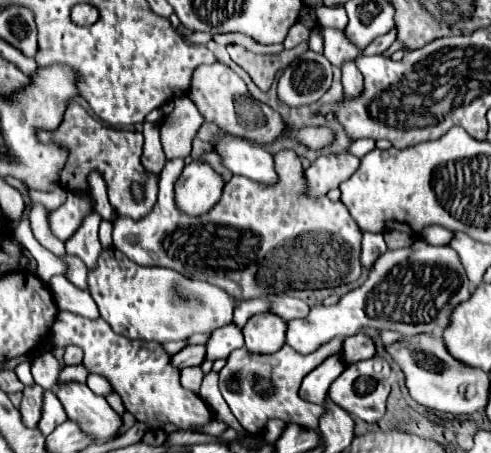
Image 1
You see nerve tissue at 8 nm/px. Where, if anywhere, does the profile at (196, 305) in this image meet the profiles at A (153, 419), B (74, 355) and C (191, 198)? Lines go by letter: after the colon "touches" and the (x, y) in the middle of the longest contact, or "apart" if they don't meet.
A: touches (127, 337)
B: apart
C: apart

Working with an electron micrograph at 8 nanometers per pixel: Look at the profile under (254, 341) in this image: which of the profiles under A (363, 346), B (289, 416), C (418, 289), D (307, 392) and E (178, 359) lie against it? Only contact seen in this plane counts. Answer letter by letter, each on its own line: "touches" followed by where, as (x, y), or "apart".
A: apart
B: touches (262, 352)
C: touches (285, 332)
D: apart
E: apart

